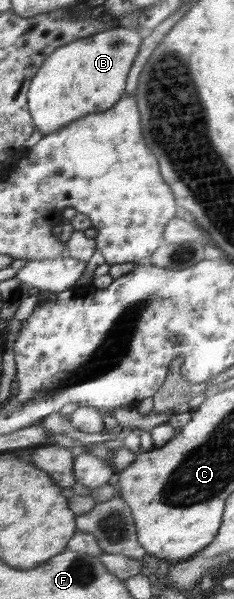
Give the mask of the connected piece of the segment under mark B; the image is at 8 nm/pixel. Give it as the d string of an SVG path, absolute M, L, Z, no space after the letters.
M117 26L57 49L37 73L30 88L30 109L38 130L48 135L86 116L114 108L125 94L125 80L143 36L137 29Z

